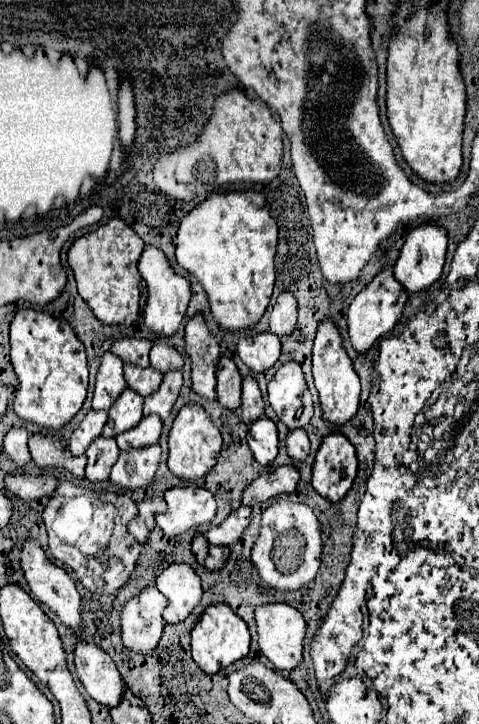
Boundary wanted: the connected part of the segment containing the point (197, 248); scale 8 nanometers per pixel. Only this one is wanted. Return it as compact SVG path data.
M251 190L229 192L229 194L211 196L181 220L175 238L175 258L183 270L193 274L201 282L209 298L211 316L217 322L217 326L227 332L241 332L253 328L261 320L269 304L275 284L275 262L273 262L275 246L277 246L277 224L269 214L265 198Z

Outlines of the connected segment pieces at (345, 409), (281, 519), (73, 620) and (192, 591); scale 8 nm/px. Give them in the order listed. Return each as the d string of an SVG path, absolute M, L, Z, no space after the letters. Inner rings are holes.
M325 320L319 324L317 336L315 336L315 346L313 346L313 378L315 378L315 388L319 392L319 402L323 410L323 420L329 424L341 426L349 422L359 408L359 376L353 370L353 364L343 348L341 334L337 326L331 320Z
M275 502L263 512L261 534L253 546L251 560L259 570L259 576L271 588L283 592L295 592L305 588L319 570L321 556L321 524L307 504Z
M25 542L23 546L23 554L21 554L21 568L25 572L25 578L27 578L27 584L31 588L31 592L37 596L39 602L47 604L57 616L59 620L71 628L77 636L83 634L83 620L81 620L81 596L75 588L75 582L73 578L59 566L55 566L43 552L43 548L35 542Z
M173 564L157 576L157 588L167 596L169 604L165 608L165 622L177 624L185 620L193 608L201 602L203 588L195 570L187 564Z

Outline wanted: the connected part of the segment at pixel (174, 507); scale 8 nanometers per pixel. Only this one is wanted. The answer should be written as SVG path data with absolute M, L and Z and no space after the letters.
M175 486L165 492L167 512L159 514L157 526L167 536L179 536L215 518L217 506L209 490L199 486Z

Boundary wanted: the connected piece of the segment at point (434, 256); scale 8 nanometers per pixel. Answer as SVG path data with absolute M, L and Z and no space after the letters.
M425 224L407 234L407 240L401 248L401 256L393 268L393 274L409 296L427 290L435 280L439 280L445 264L445 252L447 252L447 234L443 228Z

